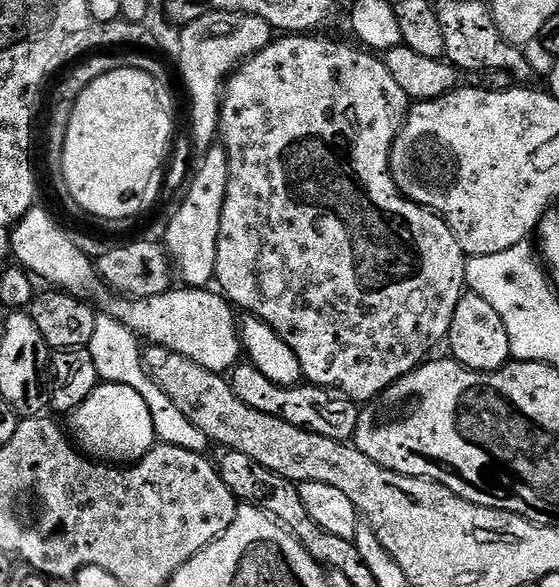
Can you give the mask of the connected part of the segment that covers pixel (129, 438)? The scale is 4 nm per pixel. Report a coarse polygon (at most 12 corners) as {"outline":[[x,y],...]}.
{"outline":[[98,383],[71,413],[80,451],[113,466],[158,443],[131,386]]}

